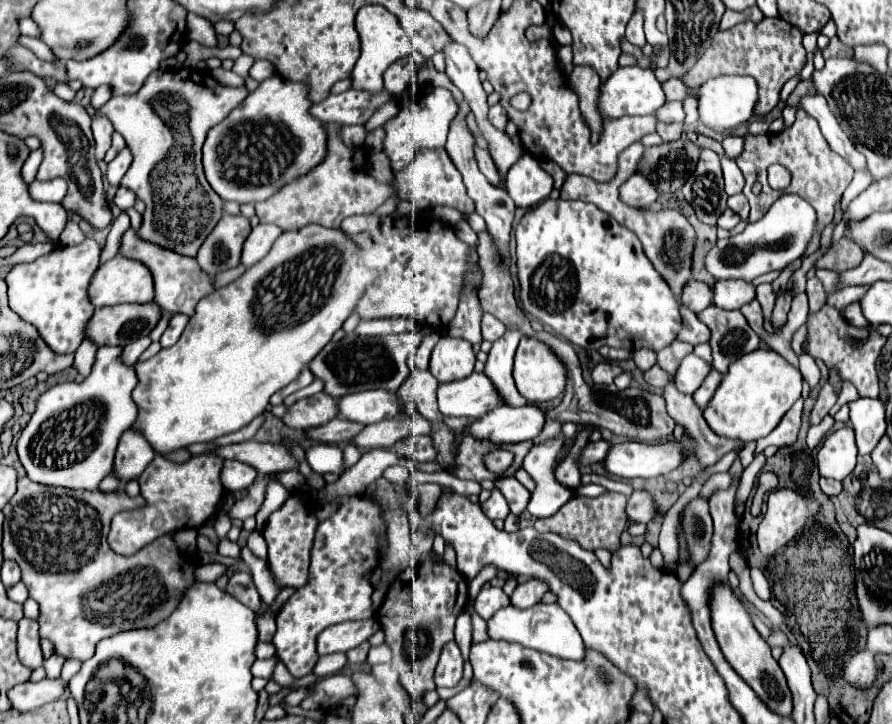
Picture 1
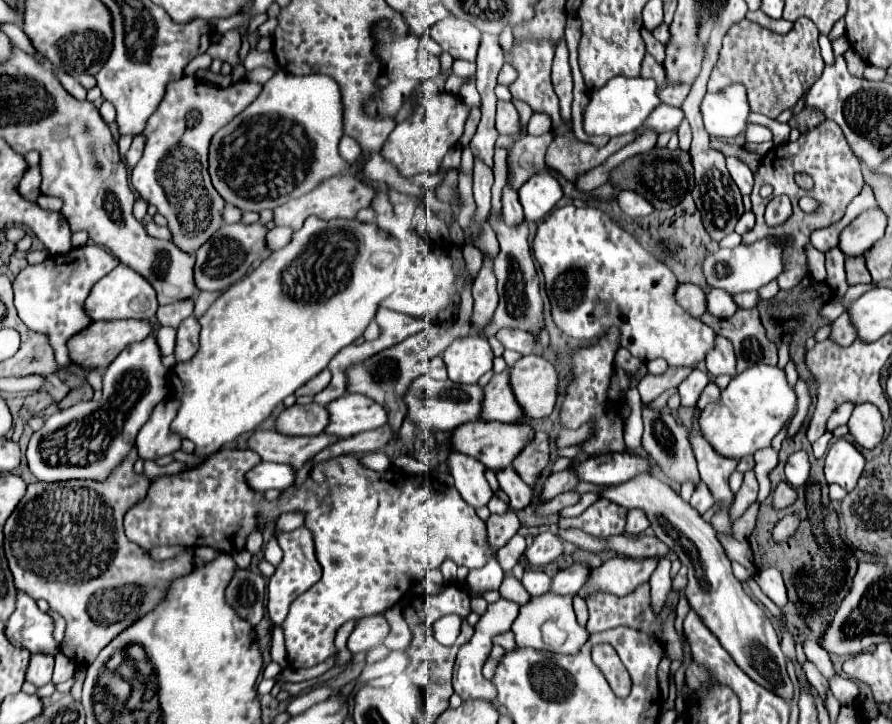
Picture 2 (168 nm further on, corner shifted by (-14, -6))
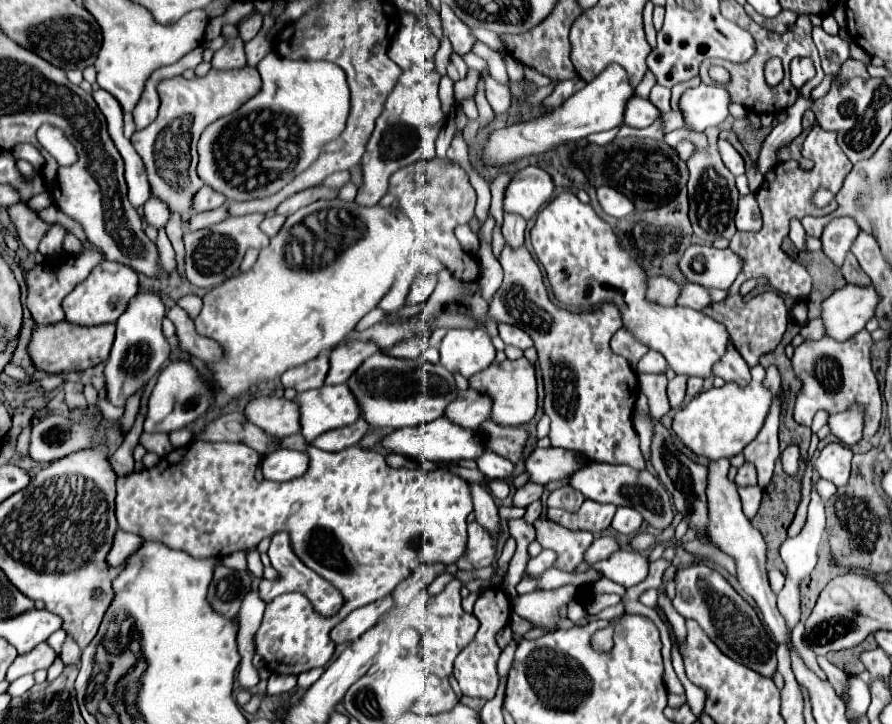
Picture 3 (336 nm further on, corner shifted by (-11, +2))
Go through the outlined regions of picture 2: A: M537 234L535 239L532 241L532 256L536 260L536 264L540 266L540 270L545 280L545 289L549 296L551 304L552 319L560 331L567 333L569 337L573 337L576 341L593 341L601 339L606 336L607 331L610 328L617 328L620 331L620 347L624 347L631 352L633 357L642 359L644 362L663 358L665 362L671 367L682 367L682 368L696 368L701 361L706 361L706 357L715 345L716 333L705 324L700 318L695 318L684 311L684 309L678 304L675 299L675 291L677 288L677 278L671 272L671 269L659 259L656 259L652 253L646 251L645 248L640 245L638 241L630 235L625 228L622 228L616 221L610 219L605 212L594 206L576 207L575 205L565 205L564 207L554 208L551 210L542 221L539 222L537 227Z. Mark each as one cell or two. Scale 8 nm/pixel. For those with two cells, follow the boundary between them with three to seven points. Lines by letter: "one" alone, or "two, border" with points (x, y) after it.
A: one

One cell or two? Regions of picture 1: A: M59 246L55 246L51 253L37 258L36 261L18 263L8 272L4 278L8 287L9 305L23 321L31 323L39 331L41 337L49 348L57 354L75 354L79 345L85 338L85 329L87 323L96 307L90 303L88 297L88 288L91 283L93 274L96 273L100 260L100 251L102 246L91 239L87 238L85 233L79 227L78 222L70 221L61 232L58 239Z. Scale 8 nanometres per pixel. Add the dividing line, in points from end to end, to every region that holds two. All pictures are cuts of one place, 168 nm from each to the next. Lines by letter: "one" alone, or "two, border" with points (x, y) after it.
A: two, border (87, 238), (79, 244), (59, 246)

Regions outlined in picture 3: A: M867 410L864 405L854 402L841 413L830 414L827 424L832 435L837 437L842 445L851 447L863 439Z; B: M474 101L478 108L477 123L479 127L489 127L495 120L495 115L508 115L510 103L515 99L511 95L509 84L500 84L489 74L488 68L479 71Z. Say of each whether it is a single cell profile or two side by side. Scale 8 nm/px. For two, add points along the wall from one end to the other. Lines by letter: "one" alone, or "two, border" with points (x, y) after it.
A: one
B: two, border (489, 74), (484, 80), (485, 98), (495, 114)

